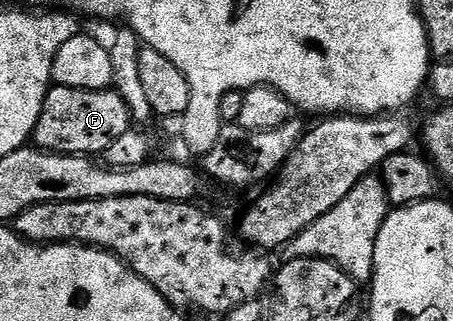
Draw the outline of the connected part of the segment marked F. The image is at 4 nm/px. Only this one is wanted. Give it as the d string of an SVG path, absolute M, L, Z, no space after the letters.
M50 87L45 95L39 122L31 137L36 147L46 152L62 152L72 156L100 157L111 142L131 131L131 117L127 102L115 90L79 90L78 88Z

